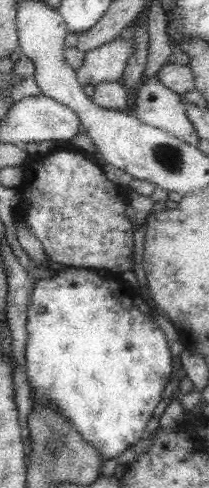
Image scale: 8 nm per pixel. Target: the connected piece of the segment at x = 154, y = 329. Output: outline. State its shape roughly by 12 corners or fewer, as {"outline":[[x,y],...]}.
{"outline":[[37,279],[31,390],[106,460],[144,435],[172,352],[122,280]]}

